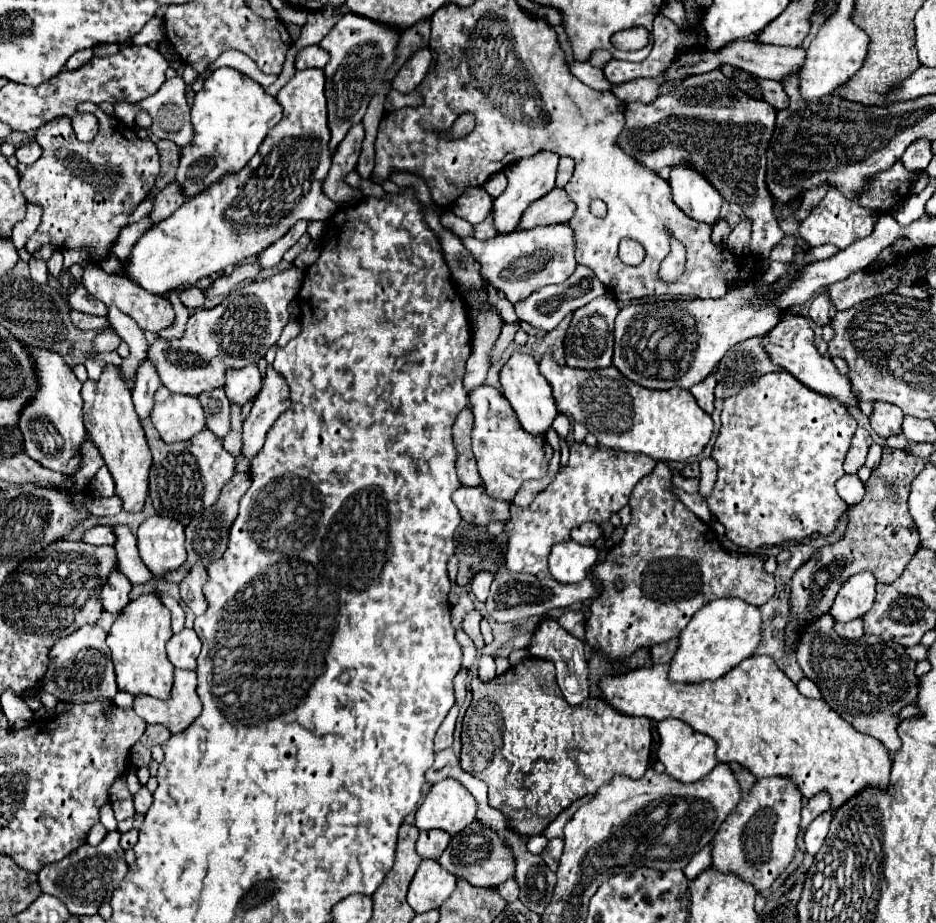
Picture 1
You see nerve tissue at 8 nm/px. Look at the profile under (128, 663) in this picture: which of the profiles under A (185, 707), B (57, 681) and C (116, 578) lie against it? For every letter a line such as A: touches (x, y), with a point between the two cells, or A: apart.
A: touches (157, 697)
B: touches (111, 660)
C: touches (124, 608)

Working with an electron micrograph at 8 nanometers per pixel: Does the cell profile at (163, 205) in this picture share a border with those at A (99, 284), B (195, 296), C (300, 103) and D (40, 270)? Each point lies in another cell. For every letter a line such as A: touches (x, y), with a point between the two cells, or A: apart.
A: apart
B: apart
C: touches (169, 215)
D: apart

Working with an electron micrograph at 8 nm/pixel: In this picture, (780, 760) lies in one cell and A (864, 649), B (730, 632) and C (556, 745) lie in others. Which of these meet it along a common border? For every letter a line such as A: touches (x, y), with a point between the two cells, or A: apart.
A: touches (855, 728)
B: touches (706, 680)
C: touches (628, 714)

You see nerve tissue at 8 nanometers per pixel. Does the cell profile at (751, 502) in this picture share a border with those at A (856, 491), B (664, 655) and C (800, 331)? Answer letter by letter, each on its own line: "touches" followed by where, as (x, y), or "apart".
A: touches (839, 494)
B: apart
C: touches (812, 388)

